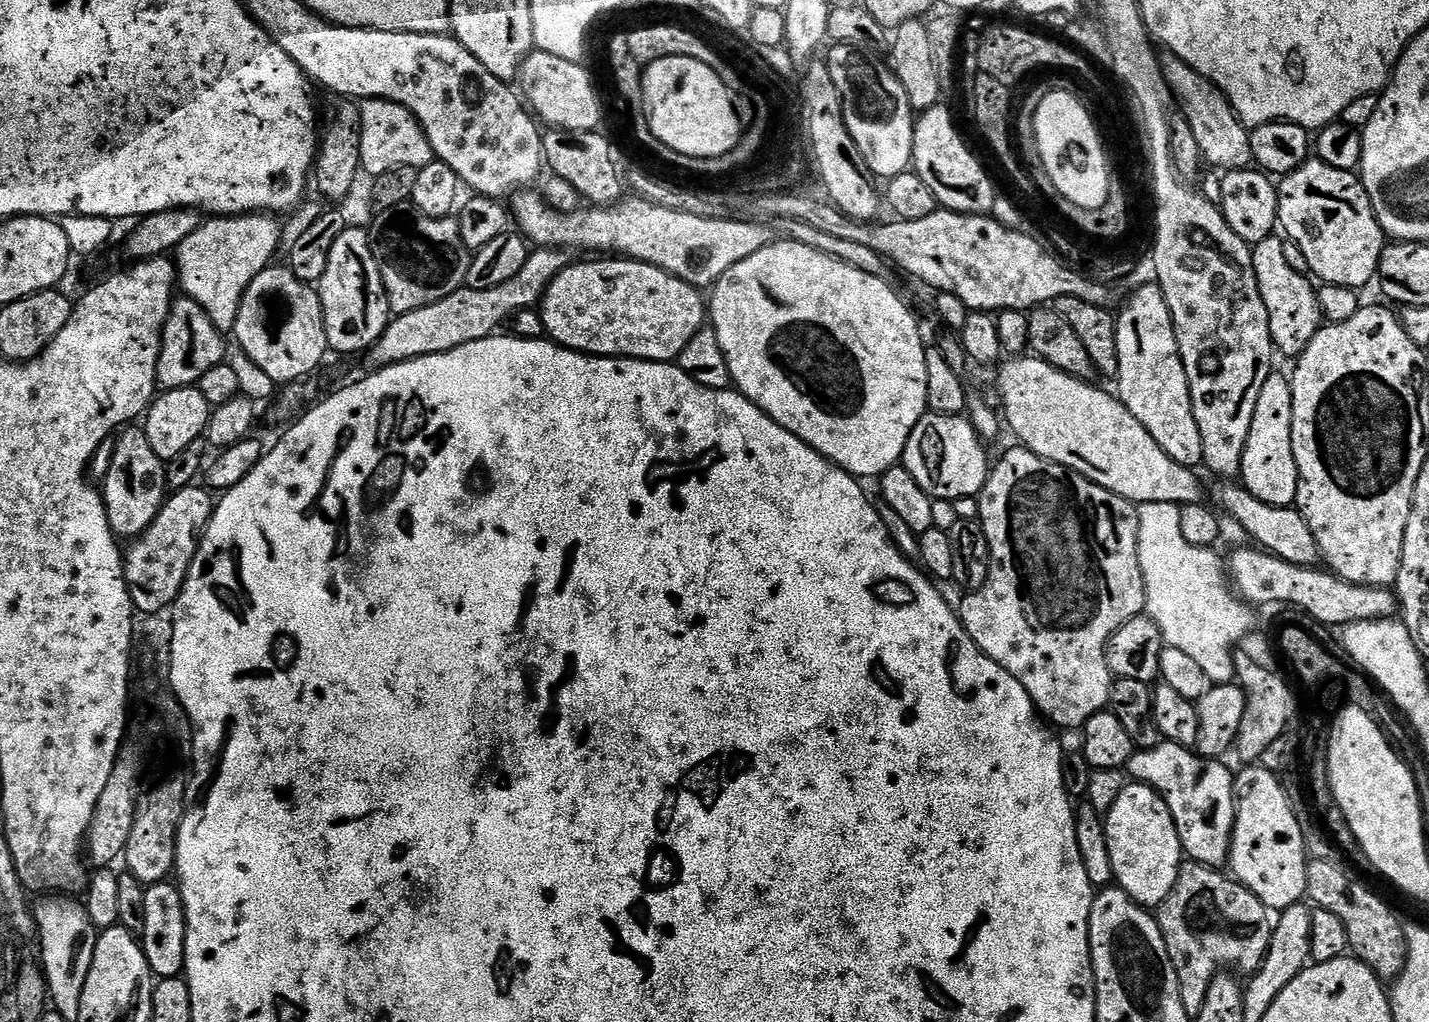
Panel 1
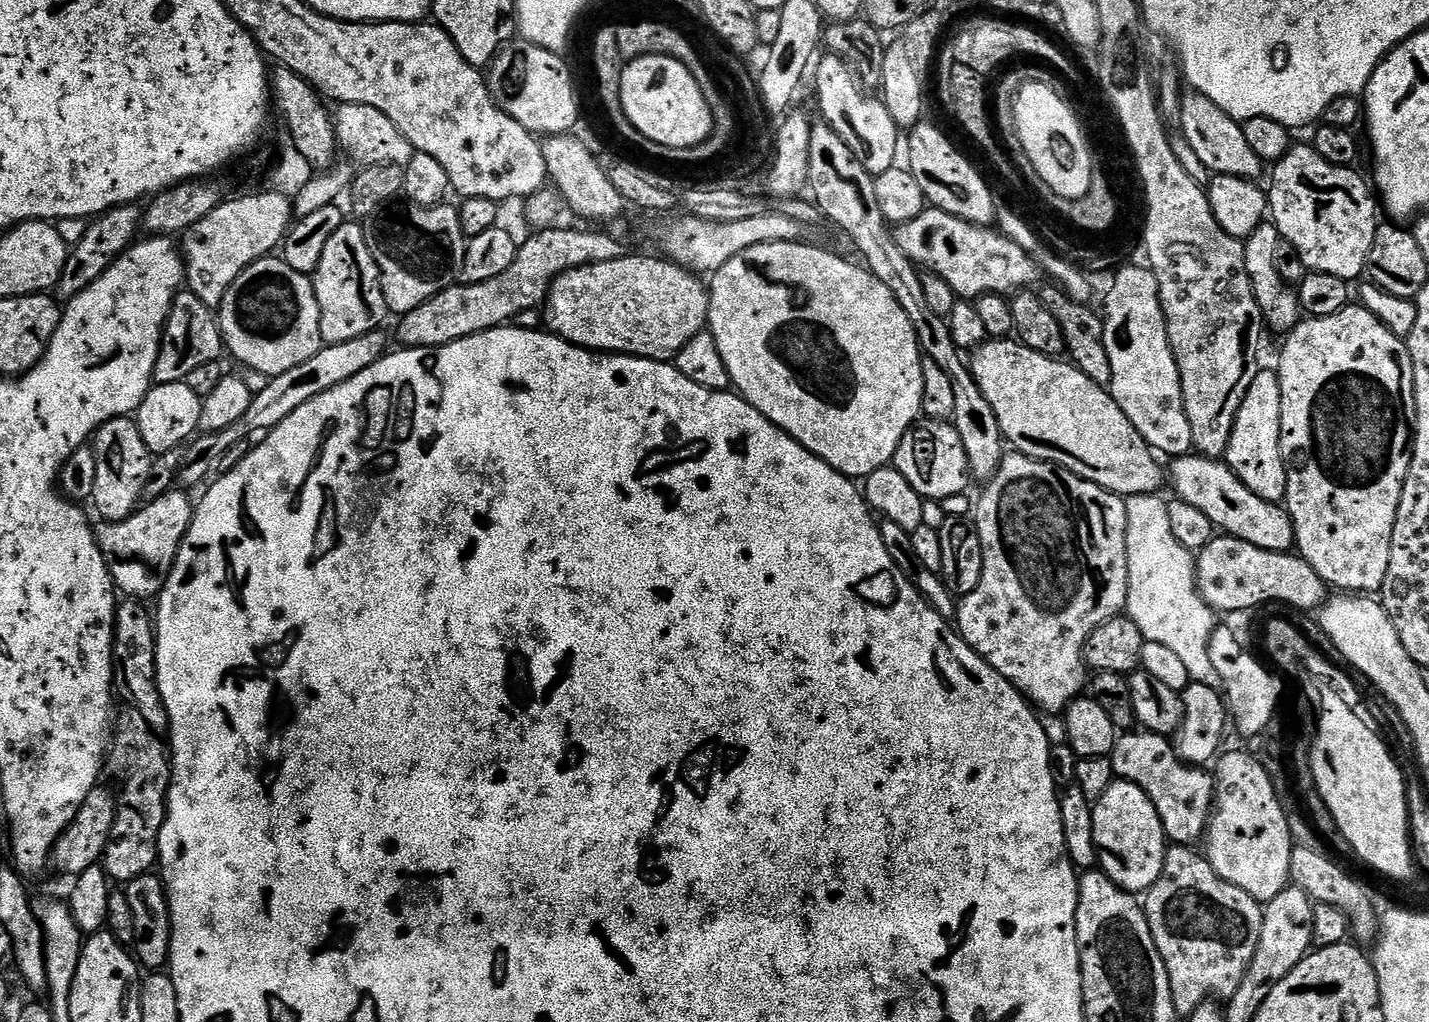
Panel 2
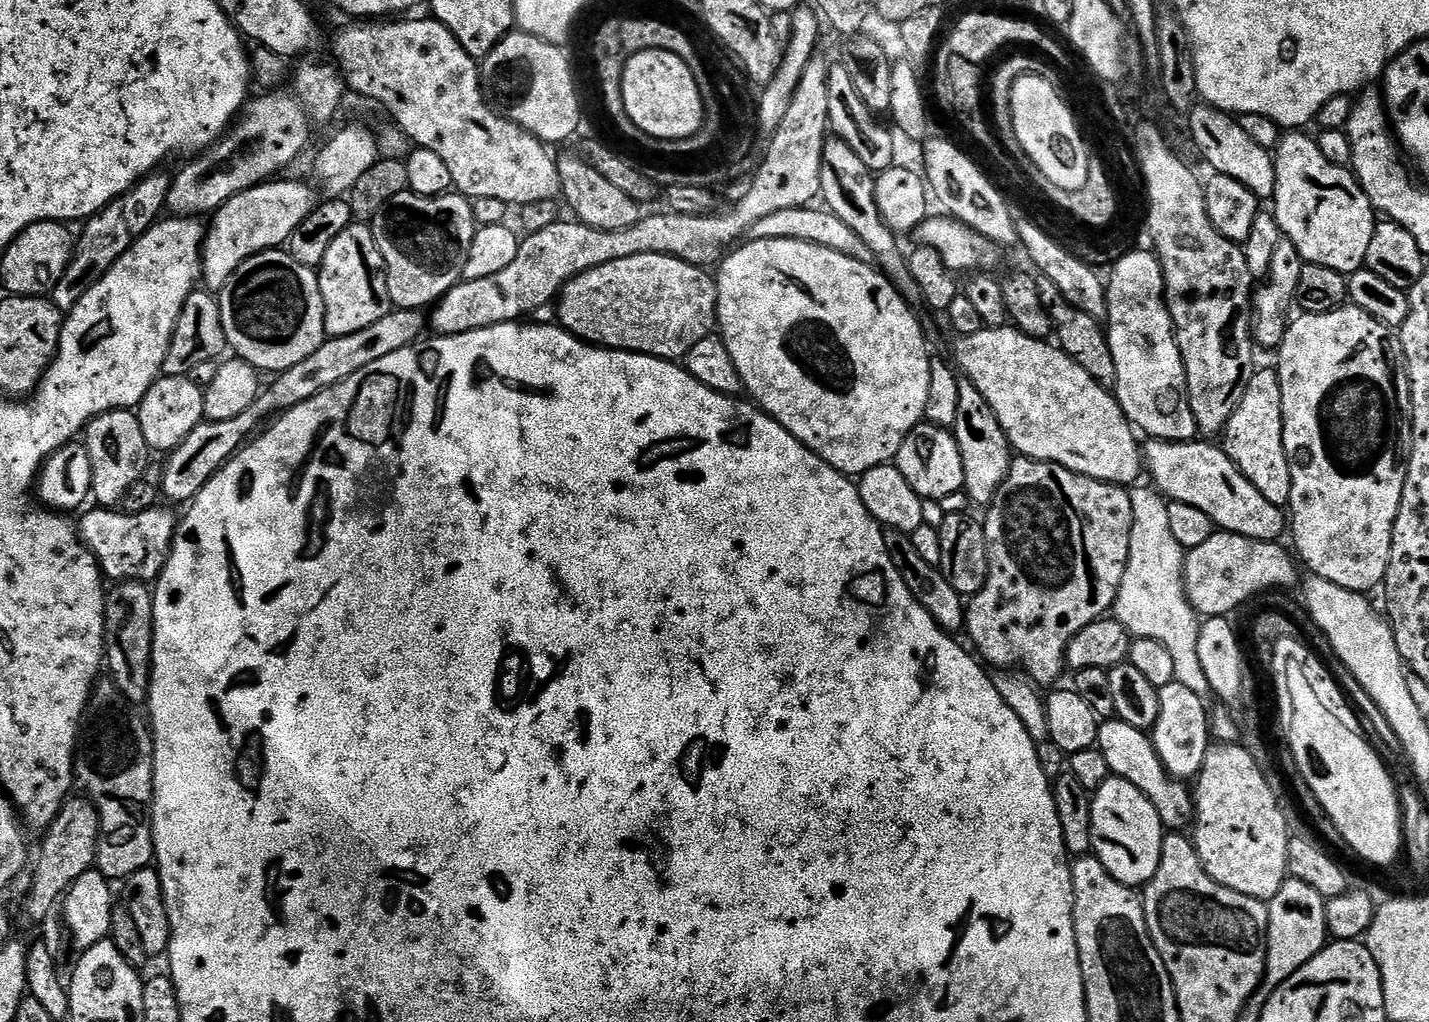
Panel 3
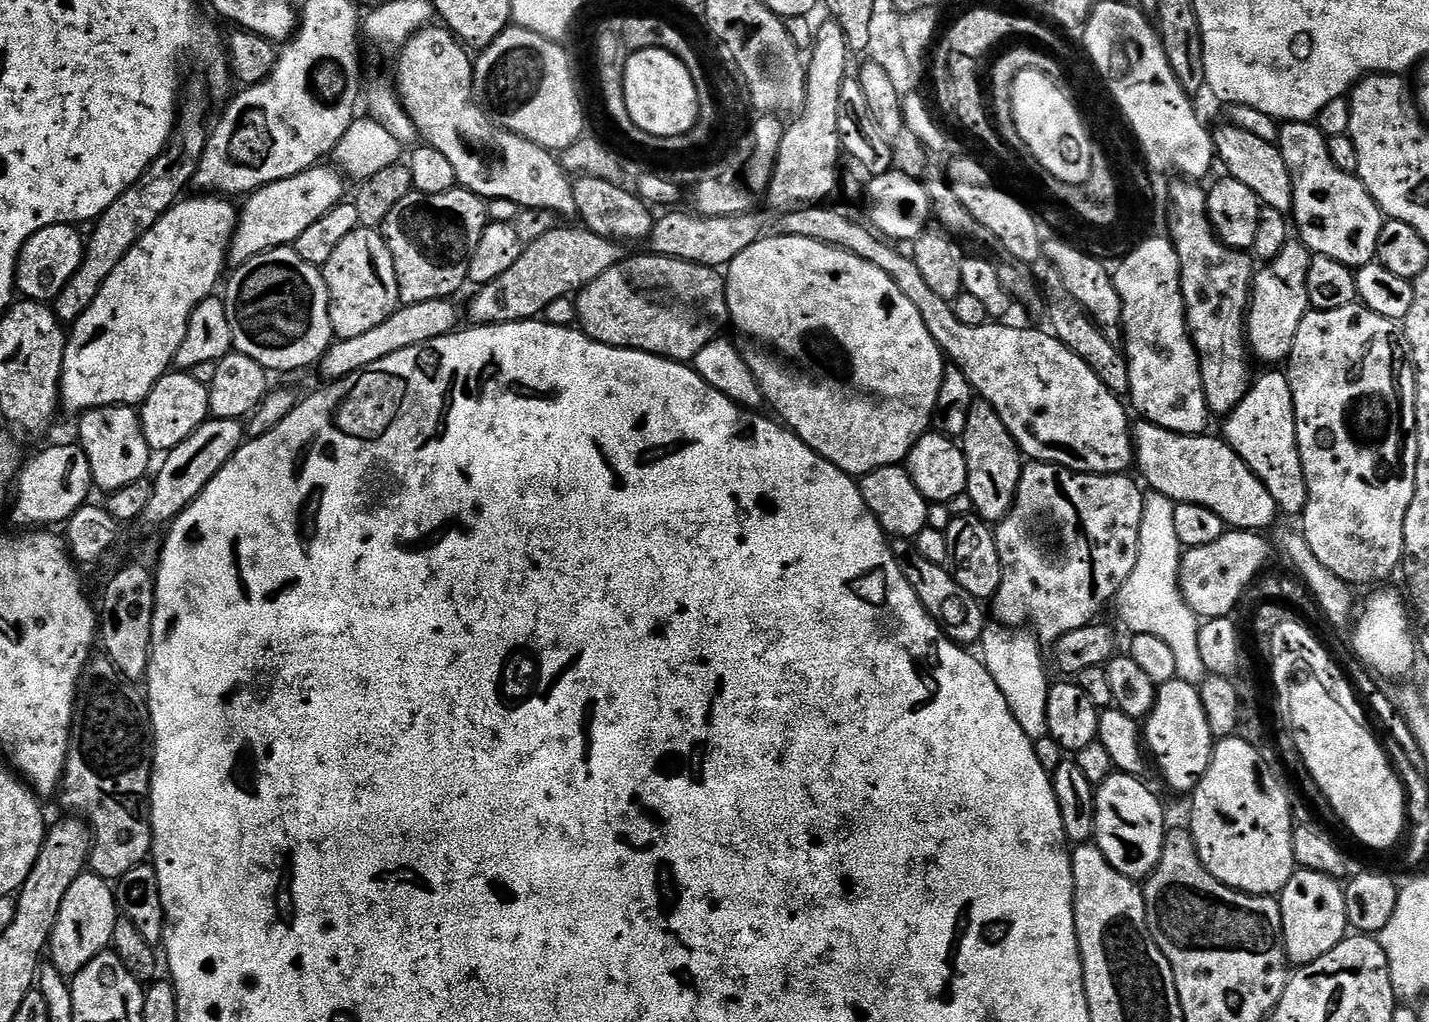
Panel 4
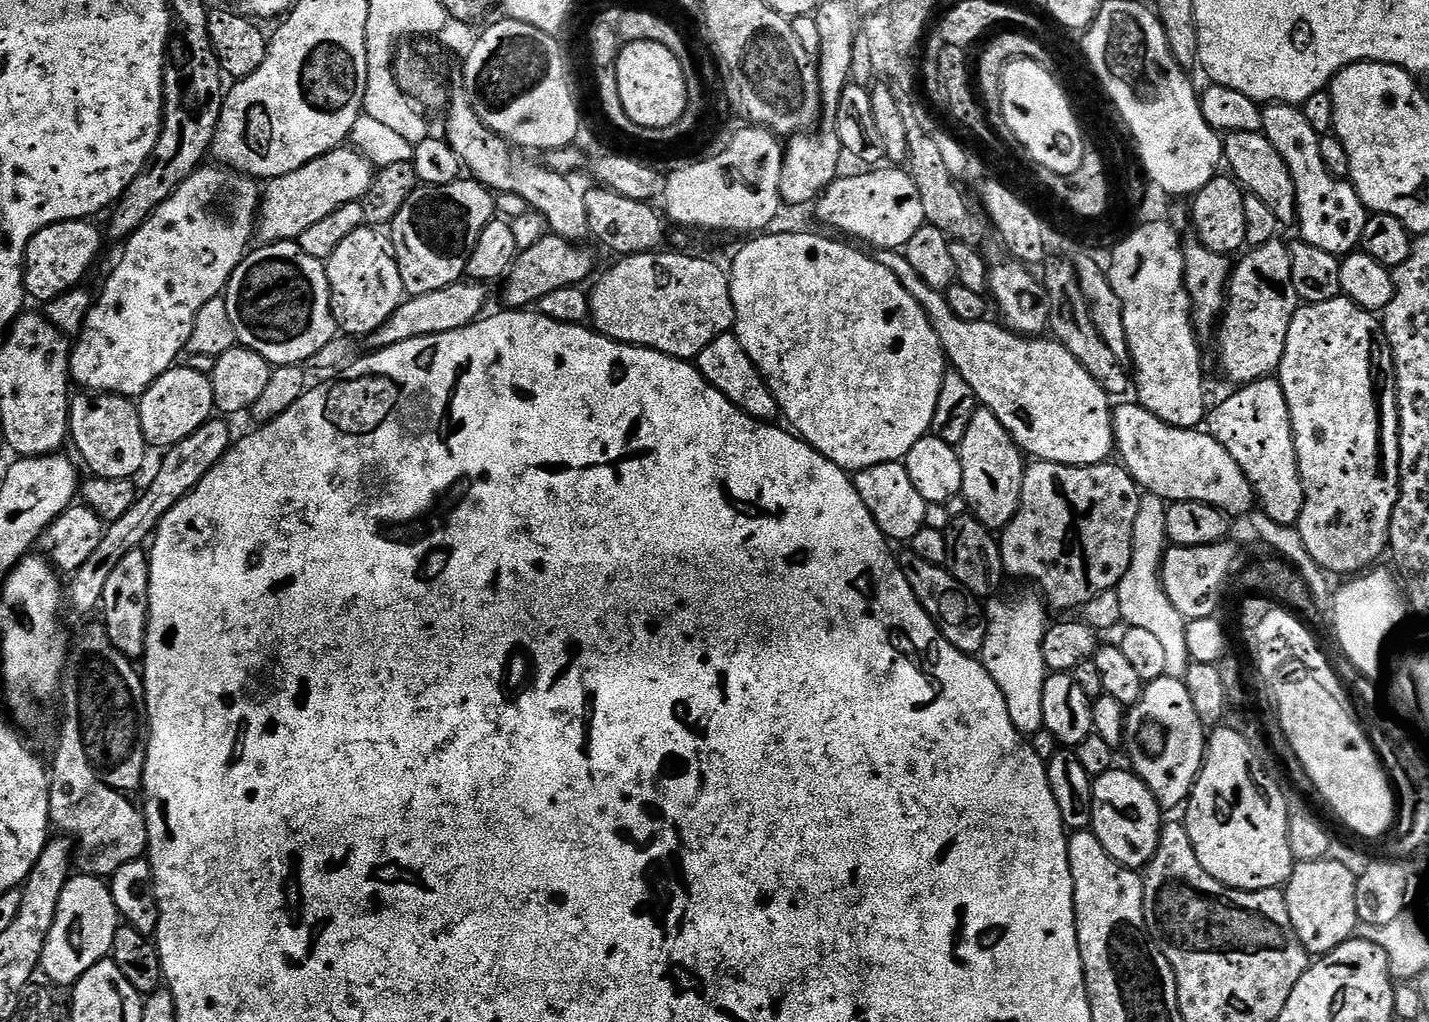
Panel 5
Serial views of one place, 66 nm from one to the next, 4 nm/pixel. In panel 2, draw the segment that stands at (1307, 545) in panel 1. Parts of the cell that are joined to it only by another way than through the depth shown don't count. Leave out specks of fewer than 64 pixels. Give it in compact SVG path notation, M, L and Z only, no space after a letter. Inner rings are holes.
M1189 454L1187 456L1175 457L1171 464L1170 484L1176 487L1175 495L1181 500L1190 502L1190 506L1198 506L1198 510L1202 510L1202 514L1206 514L1206 518L1210 518L1210 522L1221 533L1237 536L1239 540L1245 540L1246 542L1254 542L1254 546L1262 546L1262 550L1287 552L1295 545L1296 535L1294 534L1294 526L1292 525L1291 518L1288 517L1287 511L1280 504L1271 504L1262 498L1258 498L1258 494L1254 494L1254 490L1247 488L1233 474L1232 469L1228 467L1227 463L1211 456Z

